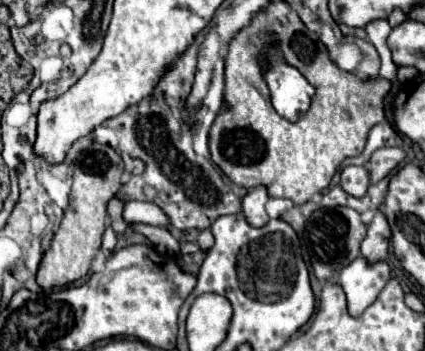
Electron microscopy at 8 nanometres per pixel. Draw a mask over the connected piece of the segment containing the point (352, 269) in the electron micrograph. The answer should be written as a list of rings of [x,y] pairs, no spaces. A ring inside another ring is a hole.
[[[359,256],[345,266],[339,274],[339,284],[347,294],[349,314],[359,316],[369,304],[373,304],[389,278],[389,264],[385,260],[369,262]]]

